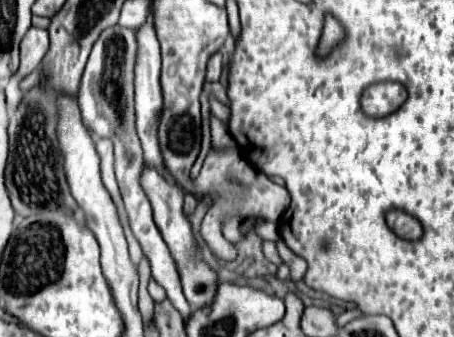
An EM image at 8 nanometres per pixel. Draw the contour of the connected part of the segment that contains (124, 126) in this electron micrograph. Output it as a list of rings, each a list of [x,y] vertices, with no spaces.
[[[114,25],[102,31],[98,41],[92,47],[90,59],[86,63],[80,91],[78,91],[78,105],[82,111],[82,119],[86,127],[96,135],[96,137],[106,137],[114,143],[114,169],[116,169],[116,181],[120,185],[120,193],[124,199],[126,215],[130,221],[130,229],[134,237],[138,239],[144,257],[150,261],[152,269],[152,279],[164,287],[170,303],[180,311],[182,319],[188,321],[190,313],[194,309],[190,303],[186,303],[186,297],[182,295],[182,287],[178,283],[178,269],[176,263],[152,219],[152,205],[146,199],[146,193],[142,191],[140,177],[144,169],[144,157],[142,157],[142,145],[136,133],[136,111],[134,111],[134,63],[136,63],[136,53],[138,53],[138,43],[136,35],[132,29]]]

